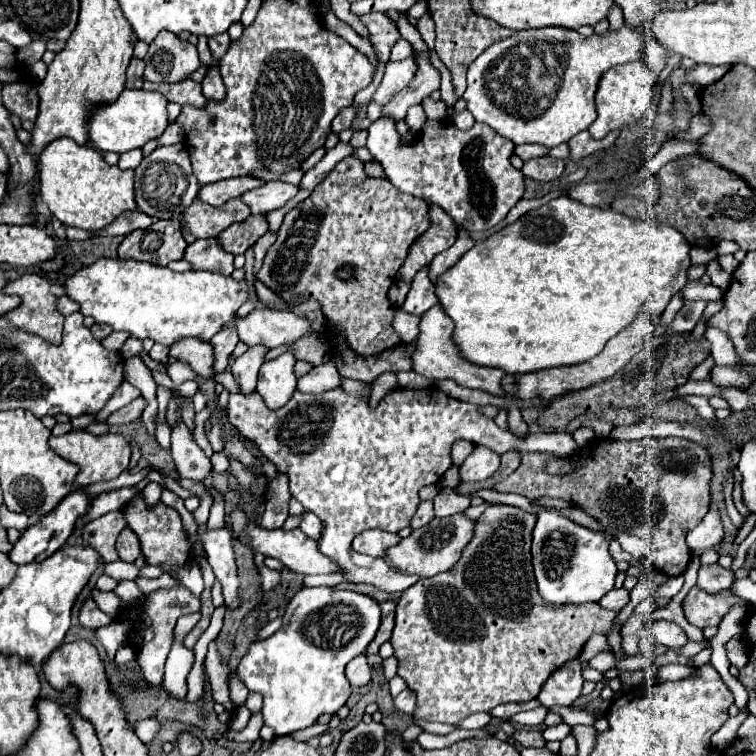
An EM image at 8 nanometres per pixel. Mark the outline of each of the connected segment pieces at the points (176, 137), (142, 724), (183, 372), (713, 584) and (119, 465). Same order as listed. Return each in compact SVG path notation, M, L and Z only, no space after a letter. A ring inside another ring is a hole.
M174 122L168 126L163 134L158 138L161 145L173 145L184 140L184 129L178 123Z
M156 718L137 721L132 724L132 726L137 733L137 736L145 745L150 743L156 737L160 729L160 723Z
M174 361L168 365L168 377L174 381L174 385L182 385L186 379L198 379L190 369L186 369L186 363Z
M719 564L701 565L698 571L697 586L706 593L718 593L722 589L728 589L733 581L734 573Z
M70 431L62 437L50 437L50 447L66 461L80 467L76 475L76 485L84 487L98 481L110 481L116 479L122 471L128 469L130 461L130 445L124 441L122 435L92 435L88 431Z

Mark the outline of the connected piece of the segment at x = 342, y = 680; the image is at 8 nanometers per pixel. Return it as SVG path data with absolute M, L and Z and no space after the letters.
M306 587L290 599L282 615L282 627L272 637L254 641L250 645L250 649L236 667L236 675L250 691L262 695L264 723L272 727L276 735L286 735L296 729L310 727L322 713L334 715L340 707L346 705L352 691L344 667L350 659L366 651L368 643L376 635L378 625L380 607L374 599L356 591L338 591L332 587Z

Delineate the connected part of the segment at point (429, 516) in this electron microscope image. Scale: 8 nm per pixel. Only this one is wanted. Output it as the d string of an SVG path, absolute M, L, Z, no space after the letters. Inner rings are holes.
M422 501L422 503L418 505L412 521L410 521L410 527L412 527L412 529L420 529L420 527L424 527L428 521L432 521L432 519L434 519L432 501Z

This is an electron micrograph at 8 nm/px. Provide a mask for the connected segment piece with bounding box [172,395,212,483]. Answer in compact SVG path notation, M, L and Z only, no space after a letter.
M174 395L176 399L176 425L172 429L172 459L176 463L176 471L182 479L192 479L202 483L210 471L210 459L204 455L204 451L196 445L196 441L192 439L190 429L184 425L182 421L182 411L184 411L184 395Z

